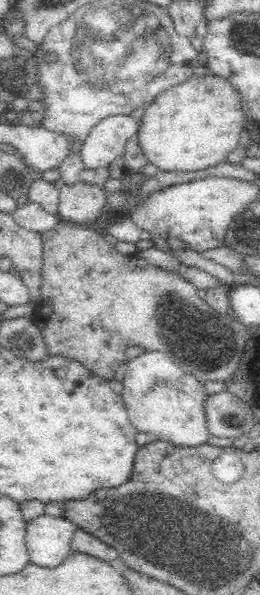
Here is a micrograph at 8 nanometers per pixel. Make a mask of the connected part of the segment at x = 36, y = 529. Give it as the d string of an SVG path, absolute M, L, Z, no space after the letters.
M43 514L27 522L25 544L29 562L47 568L59 566L72 552L70 544L75 530L76 526L65 516L55 517Z

